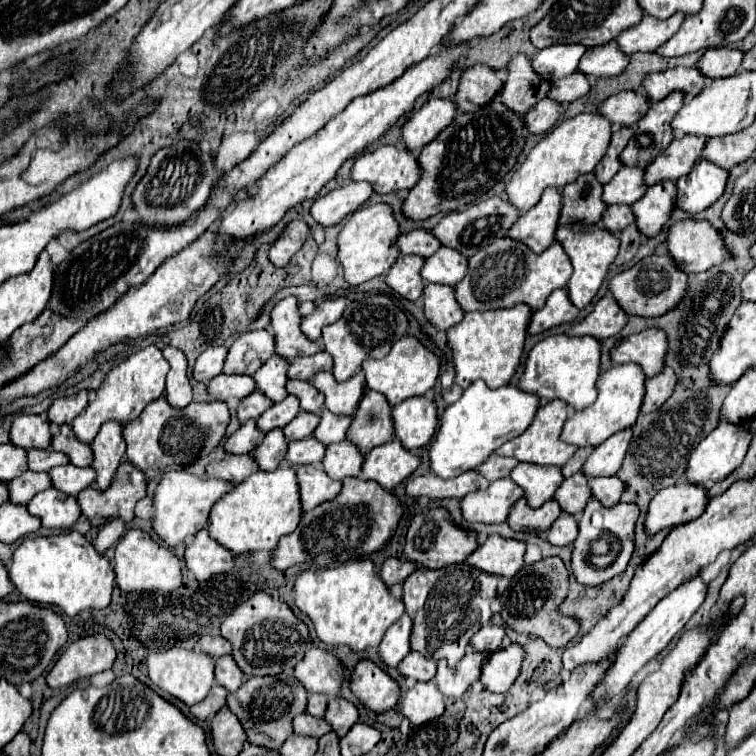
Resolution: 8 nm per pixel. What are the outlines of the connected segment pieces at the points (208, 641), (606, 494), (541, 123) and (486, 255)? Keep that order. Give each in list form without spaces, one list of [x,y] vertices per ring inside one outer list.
[[[204,635],[200,639],[200,649],[212,657],[220,657],[226,653],[232,653],[232,643],[228,639],[222,637],[212,637],[212,635]]]
[[[612,475],[612,477],[592,477],[590,479],[590,489],[592,489],[592,495],[598,501],[602,501],[602,505],[612,507],[620,501],[624,483],[616,475]]]
[[[542,99],[542,103],[538,103],[538,107],[532,107],[526,113],[526,125],[532,133],[548,133],[556,121],[560,121],[564,117],[564,105],[554,101],[554,99]]]
[[[500,237],[490,243],[486,249],[480,249],[468,261],[468,273],[462,283],[456,285],[456,299],[464,311],[486,311],[486,309],[500,309],[512,307],[516,303],[526,303],[534,311],[542,309],[548,295],[554,289],[566,287],[572,275],[572,263],[560,243],[554,243],[544,253],[530,251],[528,245]]]

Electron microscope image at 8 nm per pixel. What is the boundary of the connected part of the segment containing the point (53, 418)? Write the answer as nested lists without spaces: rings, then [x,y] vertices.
[[[80,391],[74,395],[66,395],[66,397],[58,397],[50,409],[48,409],[48,419],[50,423],[62,425],[62,423],[70,423],[72,419],[76,419],[88,405],[88,391]]]

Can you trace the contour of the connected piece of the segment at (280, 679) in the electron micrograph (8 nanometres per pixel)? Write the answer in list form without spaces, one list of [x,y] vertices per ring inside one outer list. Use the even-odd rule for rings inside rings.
[[[292,673],[250,677],[238,691],[228,695],[228,707],[242,721],[242,727],[246,729],[250,743],[264,745],[270,749],[280,749],[286,737],[294,731],[292,719],[306,711],[308,703],[306,695],[308,693],[304,685]]]

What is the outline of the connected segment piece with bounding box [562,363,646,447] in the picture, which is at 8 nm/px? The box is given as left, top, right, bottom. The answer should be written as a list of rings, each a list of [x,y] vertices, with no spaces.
[[[636,363],[614,365],[612,369],[602,373],[598,379],[598,399],[586,409],[576,411],[574,417],[570,415],[570,419],[564,425],[562,439],[576,447],[588,447],[588,445],[596,447],[602,441],[606,441],[610,435],[614,435],[616,431],[632,427],[636,423],[636,417],[640,413],[640,407],[646,395],[644,383],[646,383],[646,375],[642,367]]]

